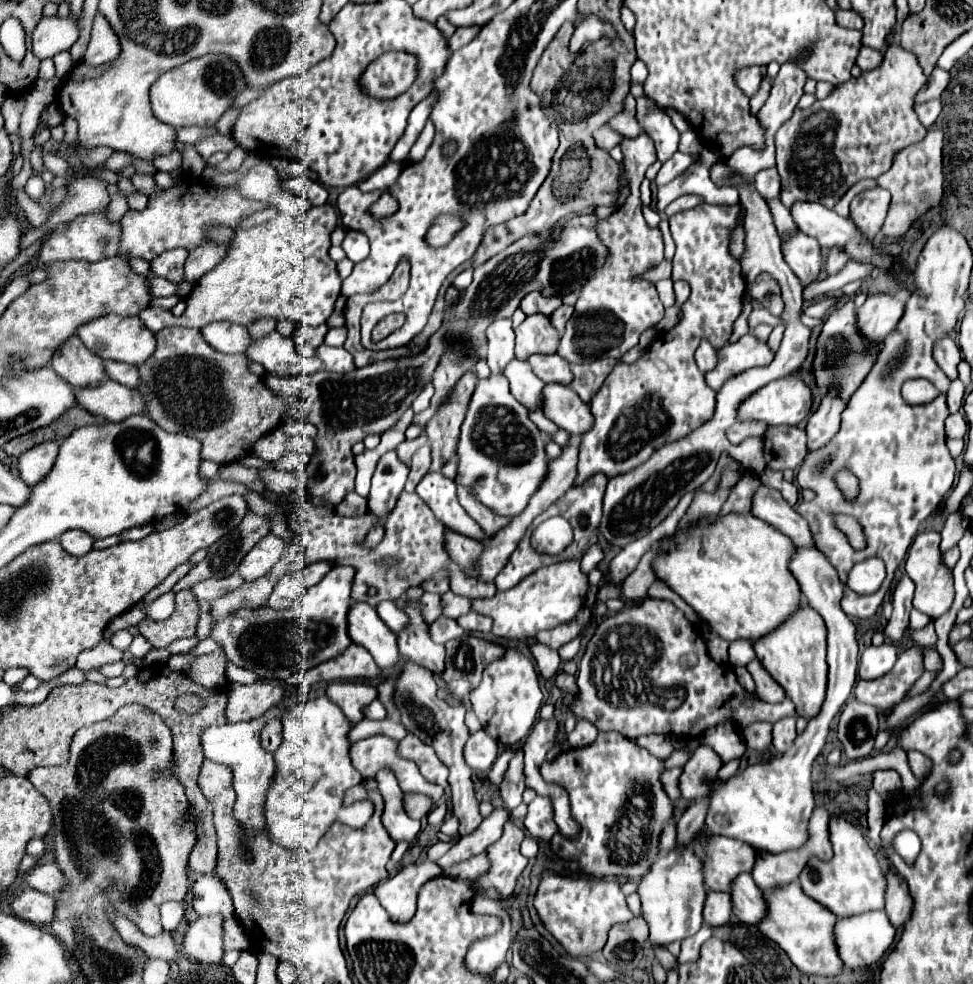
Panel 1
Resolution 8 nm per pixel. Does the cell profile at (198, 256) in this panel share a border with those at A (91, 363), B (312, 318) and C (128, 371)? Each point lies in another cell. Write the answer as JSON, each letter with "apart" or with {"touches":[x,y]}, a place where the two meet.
{"A":"apart","B":{"touches":[215,265]},"C":"apart"}

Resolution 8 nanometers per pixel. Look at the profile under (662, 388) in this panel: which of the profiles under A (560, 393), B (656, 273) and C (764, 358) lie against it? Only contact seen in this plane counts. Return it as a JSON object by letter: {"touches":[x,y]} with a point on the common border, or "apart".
{"A":{"touches":[593,418]},"B":{"touches":[671,269]},"C":{"touches":[708,384]}}

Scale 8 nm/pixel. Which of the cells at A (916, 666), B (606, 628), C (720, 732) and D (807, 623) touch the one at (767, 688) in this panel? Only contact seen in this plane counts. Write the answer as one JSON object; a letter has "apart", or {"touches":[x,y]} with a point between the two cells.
{"A":"apart","B":{"touches":[767,701]},"C":"apart","D":{"touches":[771,676]}}

